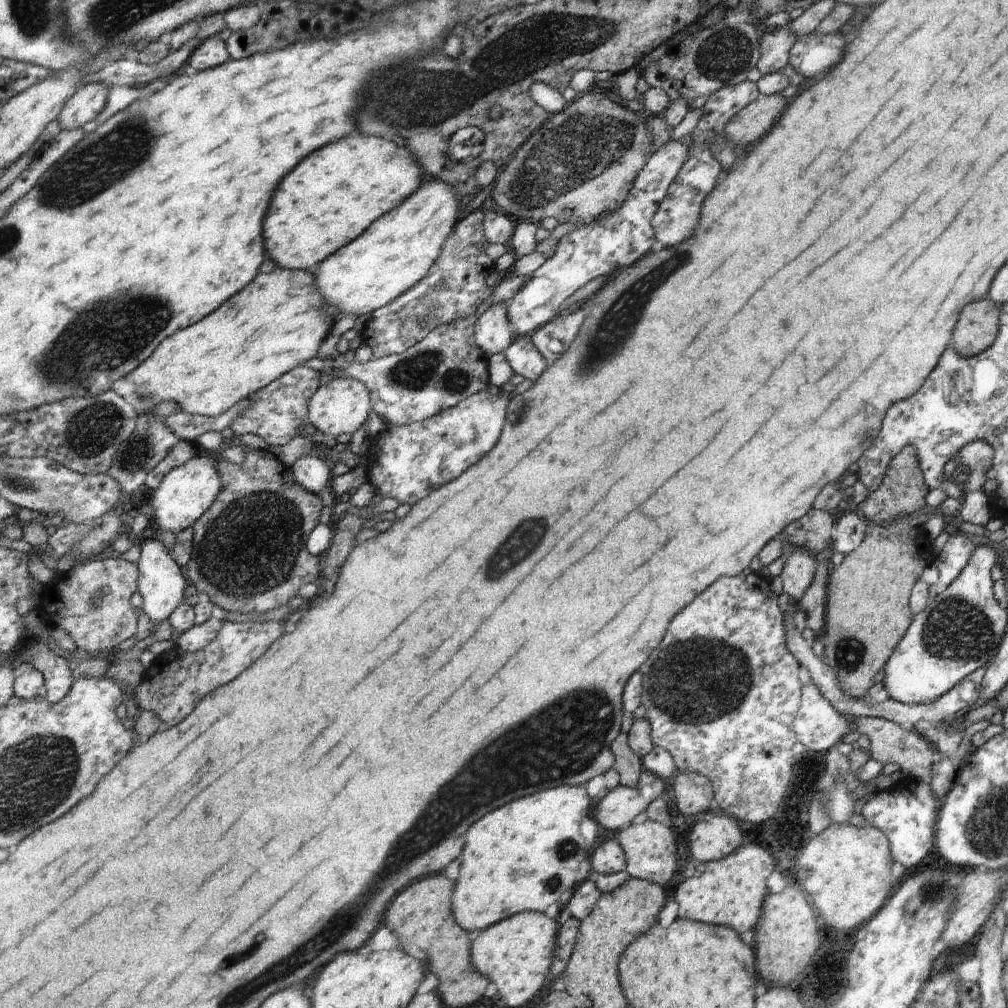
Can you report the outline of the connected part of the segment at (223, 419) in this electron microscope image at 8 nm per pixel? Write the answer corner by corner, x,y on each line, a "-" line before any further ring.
247,397
219,416
194,415
180,410
178,413
169,415
165,420
183,441
191,442
196,441
201,434
205,434
209,430
223,432
225,428
230,428
243,412
246,414
251,404
252,400

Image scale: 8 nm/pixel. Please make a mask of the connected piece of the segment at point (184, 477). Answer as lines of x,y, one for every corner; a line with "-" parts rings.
196,454
184,465
169,471
153,492
151,500
155,516
153,521
158,524
160,530
170,530
175,534
184,528
192,527
218,499
223,485
216,461
210,460
209,456

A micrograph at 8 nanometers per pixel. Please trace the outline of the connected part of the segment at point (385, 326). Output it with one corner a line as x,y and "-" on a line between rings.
475,210
461,219
428,275
397,300
371,313
372,319
365,324
360,338
372,349
375,358
408,351
435,328
475,314
491,296
493,288
487,288
487,278
495,270
495,261
485,254
485,244
491,243
484,233
486,214

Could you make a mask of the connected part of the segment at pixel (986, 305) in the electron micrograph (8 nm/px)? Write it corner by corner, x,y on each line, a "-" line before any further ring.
990,298
969,302
957,318
957,332
951,332
954,351
962,357
972,357
991,346
998,329
1000,305

